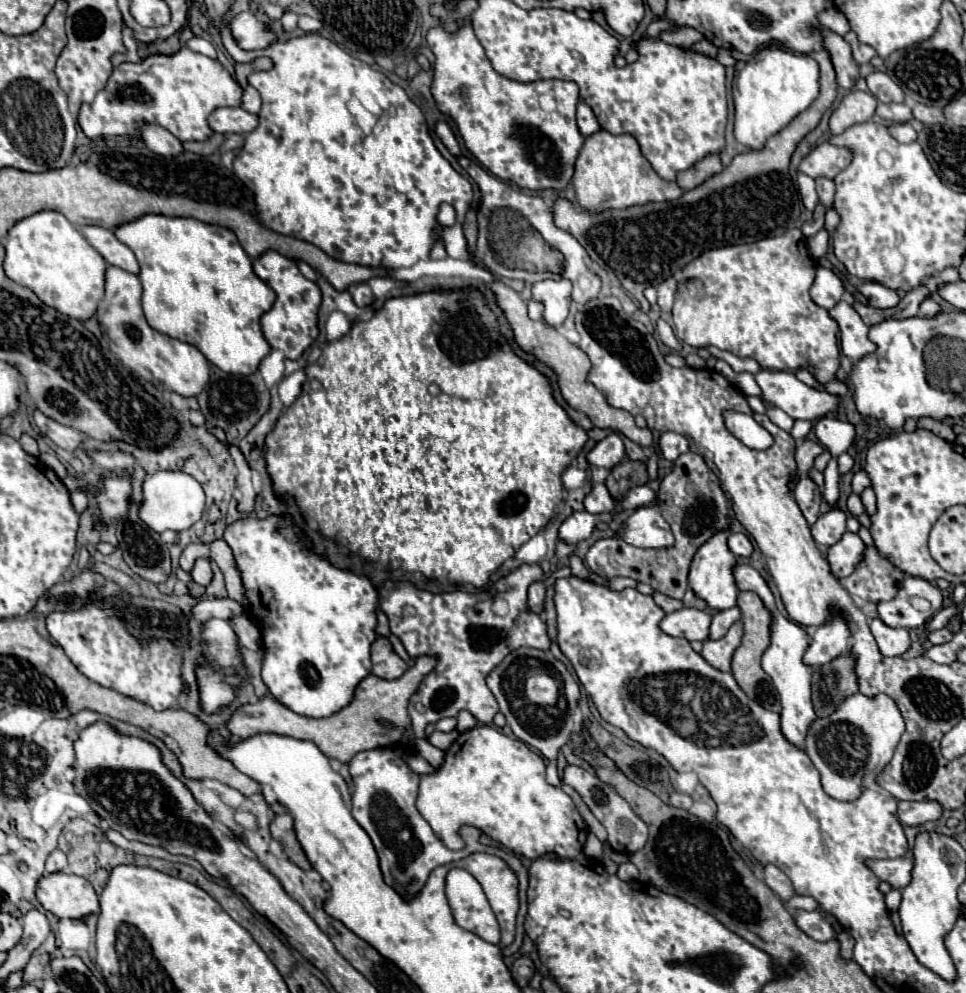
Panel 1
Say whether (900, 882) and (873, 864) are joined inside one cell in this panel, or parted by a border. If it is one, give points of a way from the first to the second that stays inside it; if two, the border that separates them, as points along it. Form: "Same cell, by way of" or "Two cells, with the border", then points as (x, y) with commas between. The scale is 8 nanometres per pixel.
Same cell, by way of (900, 866)

